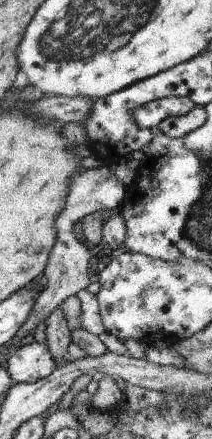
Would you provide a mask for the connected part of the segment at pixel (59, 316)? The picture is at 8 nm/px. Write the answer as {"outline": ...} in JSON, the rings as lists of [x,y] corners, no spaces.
{"outline":[[[59,306],[45,319],[46,346],[57,366],[69,361],[67,346],[70,342],[70,332],[67,321]]]}

